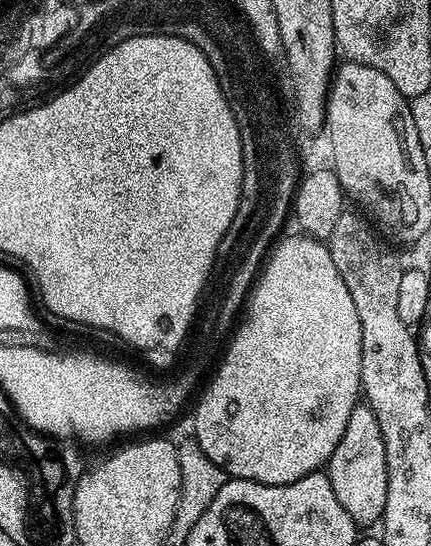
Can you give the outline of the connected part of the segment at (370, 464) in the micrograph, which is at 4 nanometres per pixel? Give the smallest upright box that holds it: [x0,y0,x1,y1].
[324,402,388,525]

